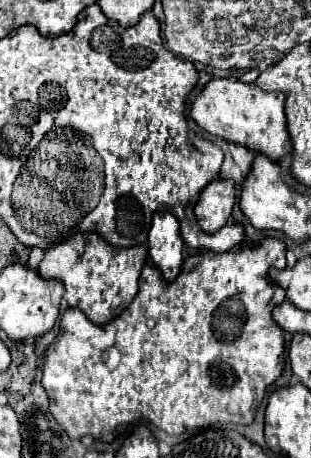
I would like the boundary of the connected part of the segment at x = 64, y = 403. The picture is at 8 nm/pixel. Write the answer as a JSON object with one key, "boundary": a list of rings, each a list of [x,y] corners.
{"boundary":[[[76,233],[70,239],[52,245],[46,253],[44,259],[38,265],[38,273],[42,279],[60,279],[66,287],[64,291],[64,299],[70,307],[76,309],[68,309],[62,315],[60,321],[60,333],[54,339],[54,343],[48,347],[46,351],[46,363],[44,363],[44,371],[42,371],[42,387],[46,389],[48,397],[50,397],[50,411],[56,417],[56,421],[64,427],[64,431],[68,431],[68,435],[72,439],[80,439],[84,435],[92,435],[94,439],[100,441],[114,441],[116,435],[128,427],[128,423],[138,421],[138,419],[146,419],[152,425],[160,427],[162,431],[170,433],[170,435],[180,435],[186,429],[194,429],[194,427],[208,427],[212,423],[242,423],[242,425],[250,425],[254,421],[256,409],[260,407],[266,389],[282,375],[284,371],[284,333],[282,329],[272,321],[272,297],[274,297],[274,283],[272,279],[268,279],[268,271],[270,267],[276,267],[283,270],[286,267],[286,245],[280,239],[272,239],[266,237],[258,243],[244,239],[242,243],[238,243],[236,247],[232,247],[230,251],[224,253],[216,253],[216,251],[198,251],[194,255],[190,255],[184,261],[184,267],[180,271],[180,275],[174,281],[164,281],[160,271],[156,267],[150,267],[146,263],[148,257],[148,249],[146,247],[128,247],[128,249],[120,249],[120,247],[112,247],[110,243],[106,243],[100,235],[96,233]]]}

